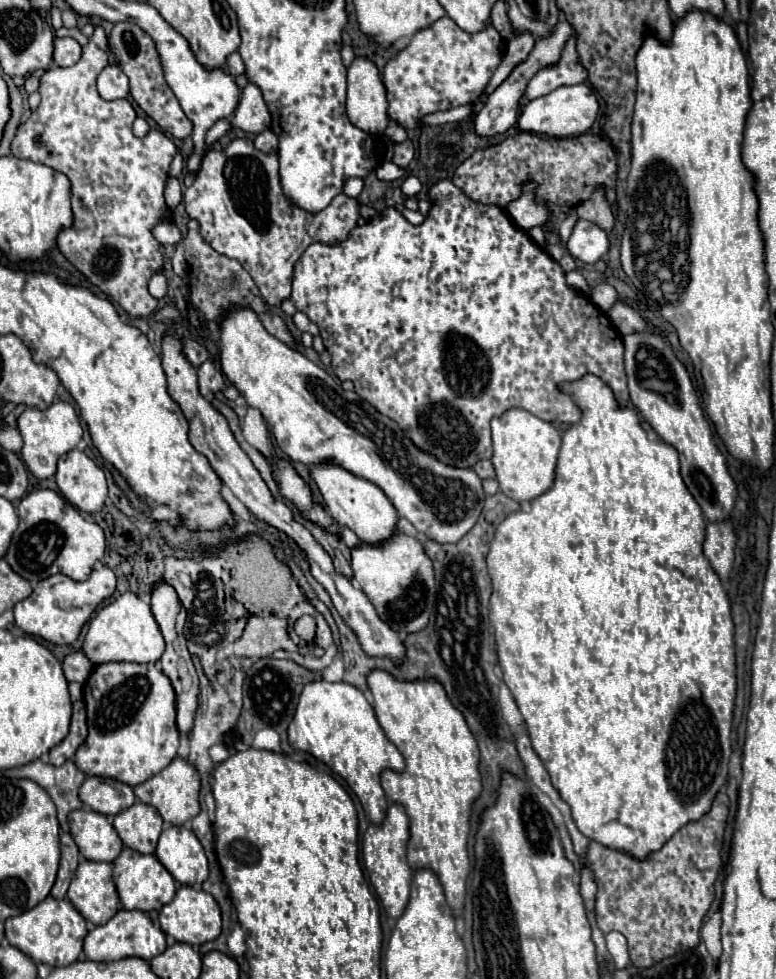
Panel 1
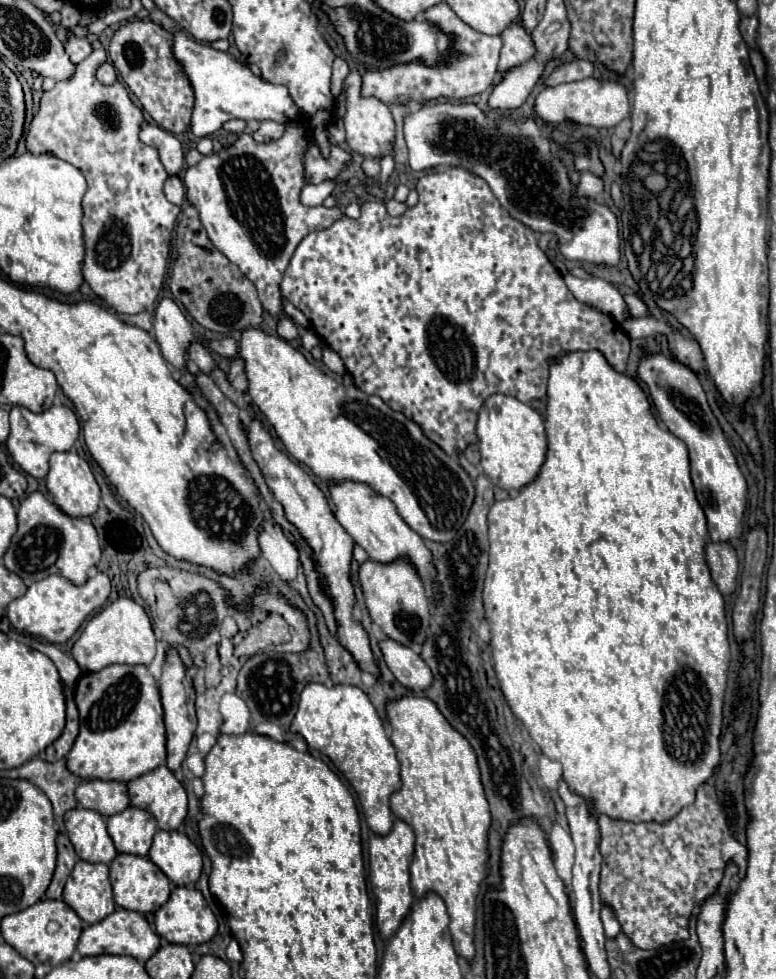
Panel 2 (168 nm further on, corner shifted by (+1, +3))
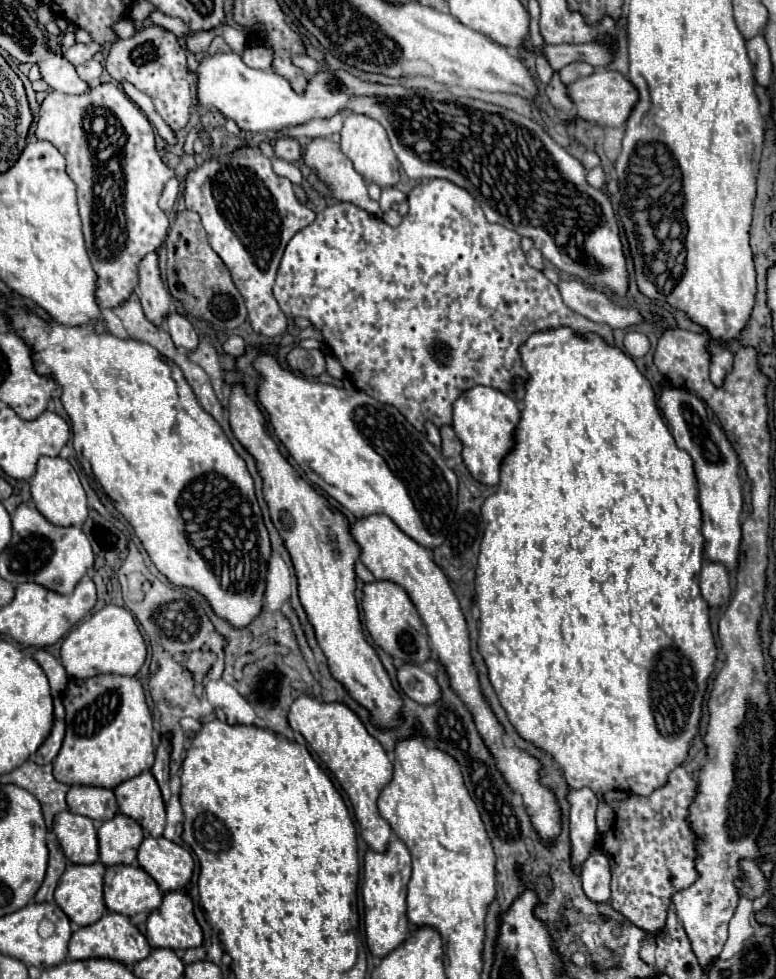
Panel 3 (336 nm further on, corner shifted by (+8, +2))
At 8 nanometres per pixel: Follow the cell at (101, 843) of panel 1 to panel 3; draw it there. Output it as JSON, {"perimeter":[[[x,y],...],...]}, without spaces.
{"perimeter":[[[62,811],[54,819],[54,833],[64,855],[72,863],[96,863],[98,853],[98,835],[90,817]]]}

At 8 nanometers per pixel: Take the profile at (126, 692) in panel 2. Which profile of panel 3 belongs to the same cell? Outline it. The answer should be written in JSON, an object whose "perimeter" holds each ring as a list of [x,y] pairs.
{"perimeter":[[[96,675],[90,679],[72,679],[64,691],[66,707],[66,737],[58,757],[54,759],[54,777],[66,785],[96,785],[114,789],[122,781],[128,781],[142,771],[150,771],[154,765],[152,743],[152,715],[146,705],[146,695],[140,679],[126,675]]]}

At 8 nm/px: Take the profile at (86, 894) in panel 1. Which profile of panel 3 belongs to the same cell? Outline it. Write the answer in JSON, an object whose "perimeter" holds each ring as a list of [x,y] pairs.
{"perimeter":[[[102,863],[68,865],[54,893],[56,905],[70,917],[72,923],[84,927],[98,921],[104,911],[104,871]]]}

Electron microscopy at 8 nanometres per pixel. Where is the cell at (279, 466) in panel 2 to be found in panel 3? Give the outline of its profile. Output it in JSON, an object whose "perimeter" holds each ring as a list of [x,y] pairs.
{"perimeter":[[[236,385],[232,389],[228,413],[234,437],[256,459],[272,523],[284,539],[284,545],[292,557],[298,577],[300,603],[304,605],[308,619],[314,625],[318,645],[328,659],[332,677],[342,681],[350,695],[372,713],[372,721],[378,727],[396,727],[400,723],[402,699],[394,691],[392,681],[382,667],[376,651],[366,643],[358,617],[358,603],[354,597],[354,561],[358,559],[360,549],[348,531],[348,519],[344,519],[340,511],[334,511],[328,505],[326,497],[316,493],[316,489],[310,487],[282,457],[274,439],[266,431],[264,415],[260,413],[258,405],[244,393],[242,385]]]}

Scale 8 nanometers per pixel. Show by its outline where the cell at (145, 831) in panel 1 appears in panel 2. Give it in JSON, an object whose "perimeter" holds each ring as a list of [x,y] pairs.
{"perimeter":[[[129,806],[125,812],[119,812],[107,820],[107,830],[117,852],[147,856],[157,822],[149,816],[149,812]]]}

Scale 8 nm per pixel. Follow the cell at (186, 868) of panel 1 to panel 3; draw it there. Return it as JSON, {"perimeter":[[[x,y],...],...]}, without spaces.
{"perimeter":[[[150,835],[144,837],[138,849],[138,863],[154,877],[164,893],[186,885],[194,869],[194,859],[184,847],[164,837]]]}

